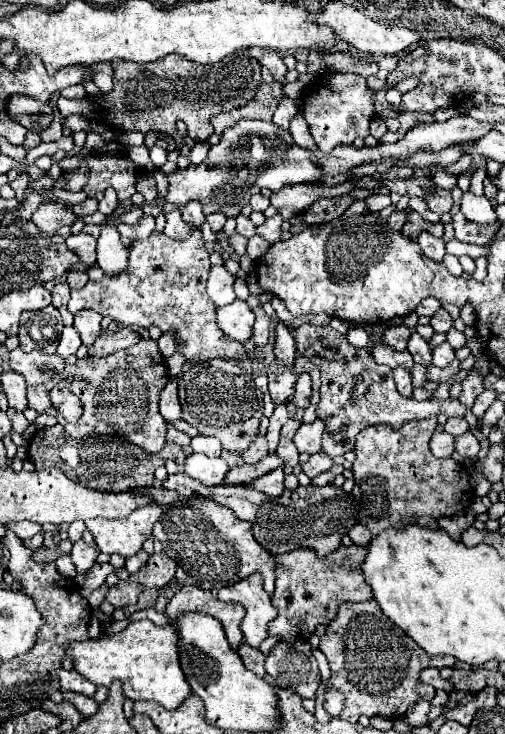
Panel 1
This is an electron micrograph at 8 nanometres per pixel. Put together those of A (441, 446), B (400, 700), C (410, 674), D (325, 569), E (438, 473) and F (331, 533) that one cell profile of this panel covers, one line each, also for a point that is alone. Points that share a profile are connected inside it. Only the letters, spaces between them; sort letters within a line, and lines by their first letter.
A
B C
D
E
F

